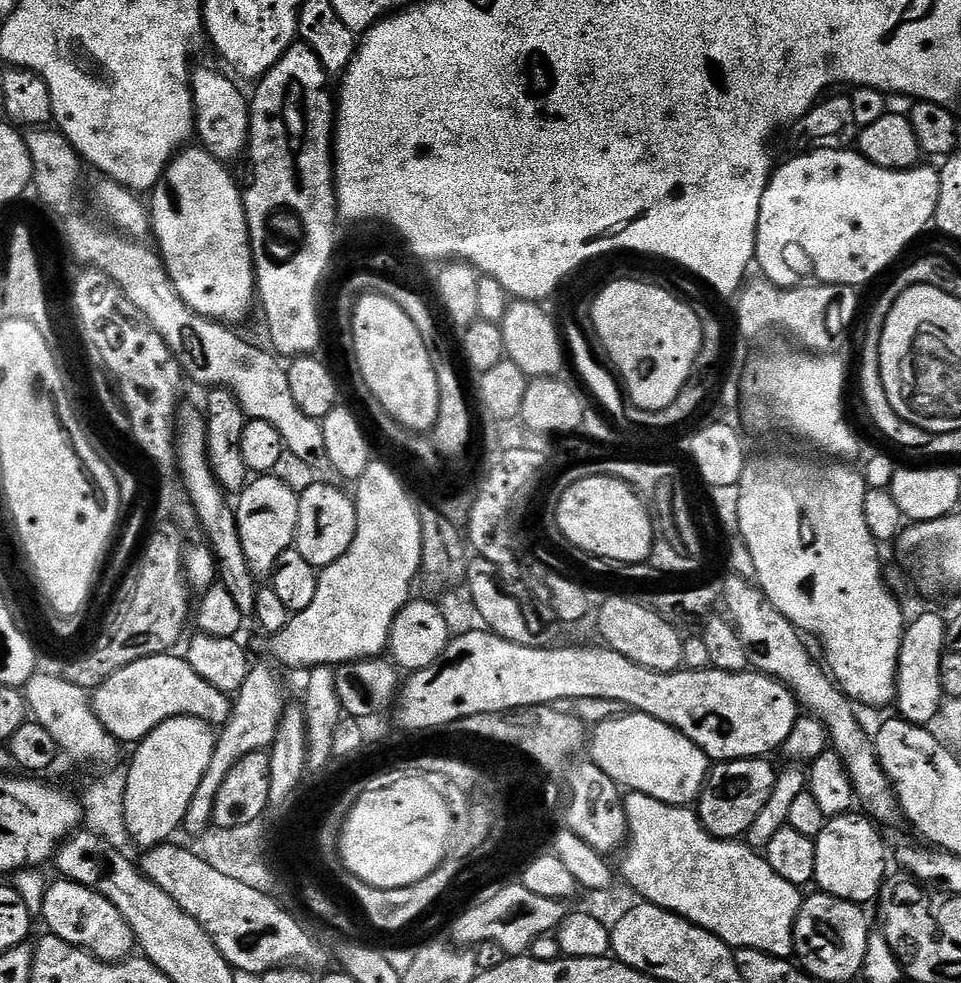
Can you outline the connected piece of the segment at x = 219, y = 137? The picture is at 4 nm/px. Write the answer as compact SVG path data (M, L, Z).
M200 68L191 75L196 132L215 155L229 158L247 151L251 143L252 113L249 97L222 73Z

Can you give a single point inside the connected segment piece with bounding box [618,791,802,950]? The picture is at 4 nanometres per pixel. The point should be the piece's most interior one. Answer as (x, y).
(727, 888)

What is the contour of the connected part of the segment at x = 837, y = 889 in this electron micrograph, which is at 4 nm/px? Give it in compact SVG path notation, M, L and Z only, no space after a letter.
M849 814L846 816L833 816L825 823L821 832L814 837L816 849L814 850L814 884L821 893L833 896L836 899L844 899L846 902L868 906L868 903L879 897L886 879L884 871L890 864L890 850L884 846L884 840L880 837L881 829L867 815Z

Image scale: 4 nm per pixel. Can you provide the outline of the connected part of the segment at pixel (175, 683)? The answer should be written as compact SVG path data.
M176 654L147 656L138 662L130 662L130 666L122 666L122 670L110 674L106 682L95 688L92 709L96 717L113 737L125 745L132 746L145 740L170 718L197 716L207 724L223 726L232 716L233 697L218 690L218 686L210 686L210 682L206 682L206 678L202 678L183 655L172 655Z

